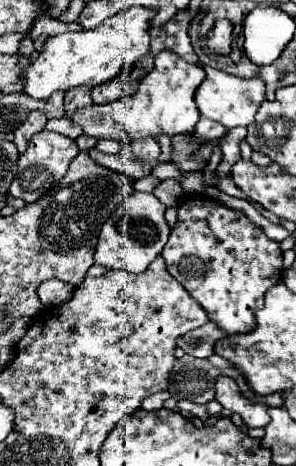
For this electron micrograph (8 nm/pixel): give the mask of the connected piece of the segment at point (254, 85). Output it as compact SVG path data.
M204 67L204 69L206 69L206 79L200 83L200 87L196 91L196 105L198 105L200 113L208 119L220 121L228 129L254 123L254 115L258 113L262 101L266 99L262 77L256 75L250 79L242 79L242 77L230 75L226 71L212 69L212 67Z

